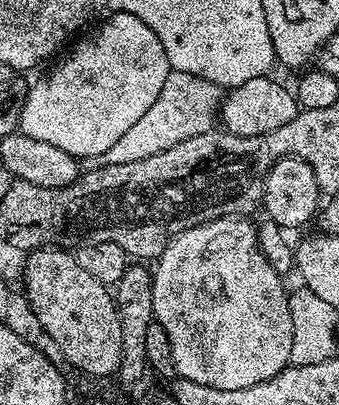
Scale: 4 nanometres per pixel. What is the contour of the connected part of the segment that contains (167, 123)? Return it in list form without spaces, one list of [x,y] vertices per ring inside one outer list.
[[[171,71],[163,83],[163,91],[143,111],[143,115],[113,145],[112,160],[116,163],[131,163],[135,159],[147,159],[147,155],[155,155],[167,147],[175,147],[175,143],[185,141],[200,133],[206,133],[214,128],[213,123],[223,104],[222,86],[216,85],[193,73],[178,73]]]

